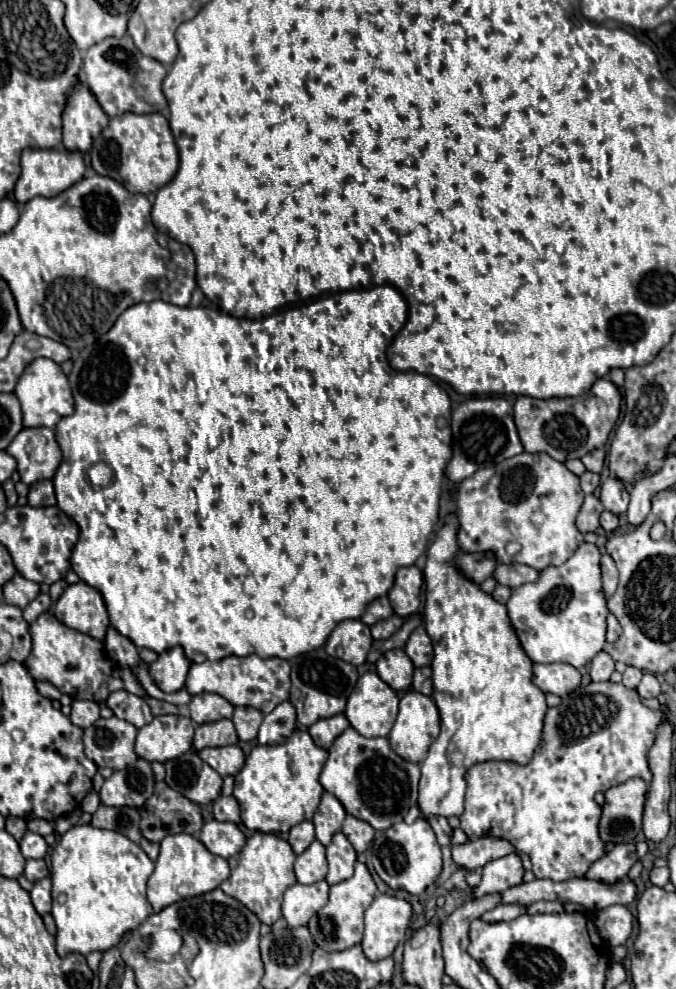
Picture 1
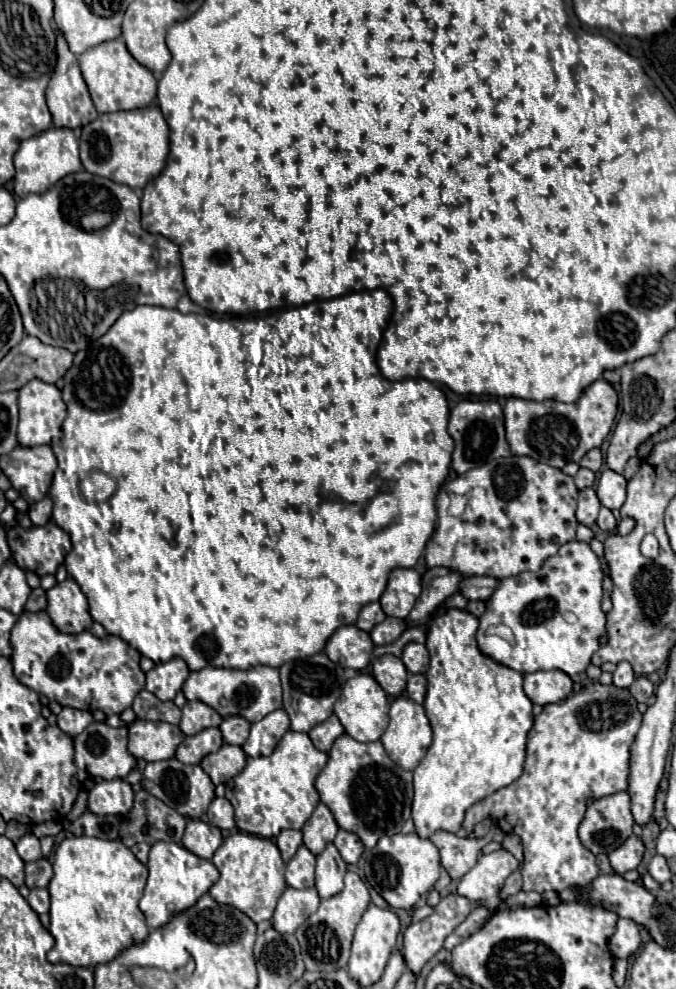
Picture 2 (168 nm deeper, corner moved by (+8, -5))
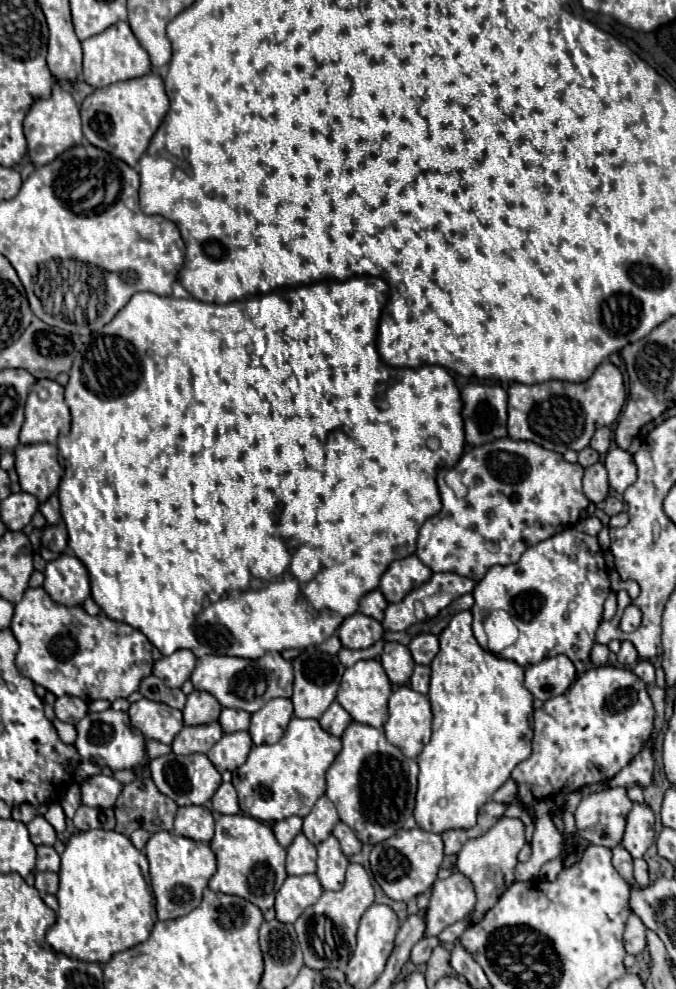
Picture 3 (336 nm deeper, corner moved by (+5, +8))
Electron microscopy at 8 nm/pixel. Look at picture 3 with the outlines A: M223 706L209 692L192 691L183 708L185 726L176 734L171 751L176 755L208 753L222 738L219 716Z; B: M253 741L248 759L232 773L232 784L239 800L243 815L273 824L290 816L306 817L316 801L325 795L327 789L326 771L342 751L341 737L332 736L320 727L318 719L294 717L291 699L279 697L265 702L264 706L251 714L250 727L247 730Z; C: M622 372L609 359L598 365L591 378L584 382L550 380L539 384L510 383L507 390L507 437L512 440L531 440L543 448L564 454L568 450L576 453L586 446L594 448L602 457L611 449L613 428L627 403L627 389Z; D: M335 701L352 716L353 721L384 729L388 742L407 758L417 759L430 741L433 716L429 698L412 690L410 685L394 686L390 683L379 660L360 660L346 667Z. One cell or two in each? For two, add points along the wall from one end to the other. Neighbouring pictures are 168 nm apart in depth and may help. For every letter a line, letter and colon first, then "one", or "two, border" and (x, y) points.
A: two, border (216, 721), (199, 725), (185, 725)
B: two, border (293, 716), (277, 741), (271, 744), (253, 745)
C: two, border (611, 427), (607, 425), (600, 427), (589, 439), (590, 444)
D: two, border (394, 686), (388, 699), (388, 716), (383, 723), (383, 728)

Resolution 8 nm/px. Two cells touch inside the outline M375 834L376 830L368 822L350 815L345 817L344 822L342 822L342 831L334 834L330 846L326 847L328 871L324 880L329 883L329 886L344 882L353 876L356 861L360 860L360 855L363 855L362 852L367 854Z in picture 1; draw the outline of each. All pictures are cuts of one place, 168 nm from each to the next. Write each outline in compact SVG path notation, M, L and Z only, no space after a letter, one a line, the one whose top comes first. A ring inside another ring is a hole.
M348 815L342 822L342 834L345 834L347 840L351 842L355 852L363 855L362 852L367 854L376 830L368 822Z
M340 831L333 835L330 846L326 847L326 860L328 871L324 880L333 886L353 876L354 865L360 860L360 854L355 852L351 842Z

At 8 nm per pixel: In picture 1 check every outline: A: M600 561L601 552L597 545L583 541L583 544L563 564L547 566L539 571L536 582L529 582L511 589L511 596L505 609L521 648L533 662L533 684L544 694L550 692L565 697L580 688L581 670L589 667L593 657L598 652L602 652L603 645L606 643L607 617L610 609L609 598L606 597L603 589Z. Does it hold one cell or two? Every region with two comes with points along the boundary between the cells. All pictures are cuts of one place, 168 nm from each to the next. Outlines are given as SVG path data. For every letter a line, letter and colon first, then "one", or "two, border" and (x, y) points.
A: two, border (533, 663), (563, 662), (580, 670)

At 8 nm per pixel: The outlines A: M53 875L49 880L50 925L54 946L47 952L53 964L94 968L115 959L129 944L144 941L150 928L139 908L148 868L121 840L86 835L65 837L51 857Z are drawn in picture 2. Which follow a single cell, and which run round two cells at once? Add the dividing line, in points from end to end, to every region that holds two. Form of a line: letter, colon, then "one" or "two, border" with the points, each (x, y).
A: one

